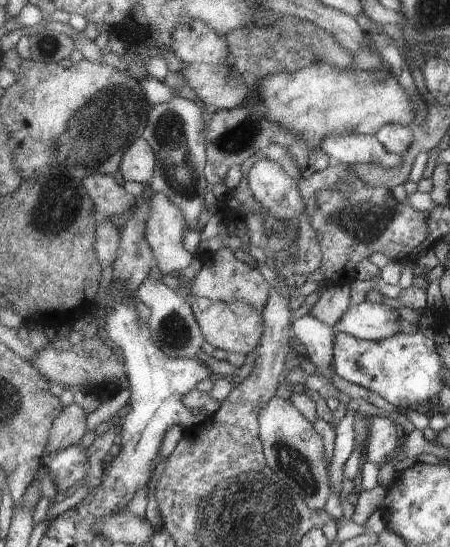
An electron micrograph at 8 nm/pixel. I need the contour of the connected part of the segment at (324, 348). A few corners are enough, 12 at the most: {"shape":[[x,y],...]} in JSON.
{"shape":[[310,314],[293,324],[296,336],[332,380],[339,331]]}

